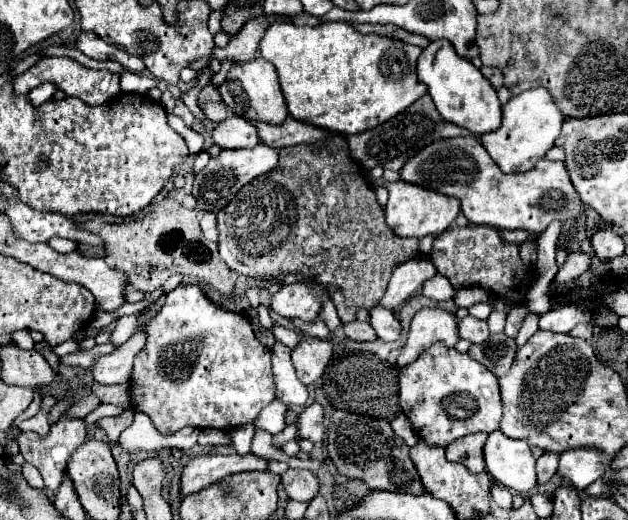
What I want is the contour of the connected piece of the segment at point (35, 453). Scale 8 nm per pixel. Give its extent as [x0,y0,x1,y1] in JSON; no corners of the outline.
[18,413,86,491]

